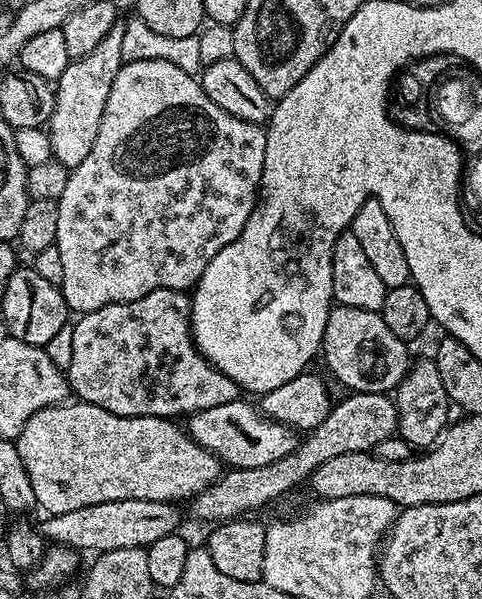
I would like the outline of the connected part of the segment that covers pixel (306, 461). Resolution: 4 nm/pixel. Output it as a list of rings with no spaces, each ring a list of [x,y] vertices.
[[[377,393],[344,394],[344,399],[332,406],[331,412],[321,425],[308,430],[293,453],[273,461],[273,465],[260,467],[236,467],[222,474],[212,487],[206,487],[200,495],[190,500],[191,511],[206,525],[218,525],[229,519],[238,519],[248,513],[255,513],[273,499],[291,490],[295,483],[306,480],[329,457],[341,457],[341,453],[372,452],[375,445],[398,432],[398,411],[390,394]]]

